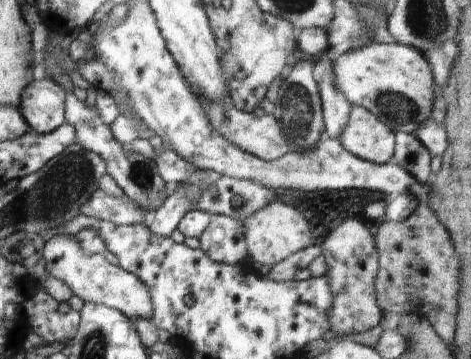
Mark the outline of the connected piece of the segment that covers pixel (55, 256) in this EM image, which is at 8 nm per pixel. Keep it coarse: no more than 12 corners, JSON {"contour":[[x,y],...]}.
{"contour":[[75,236],[37,256],[84,303],[152,317],[148,288]]}

